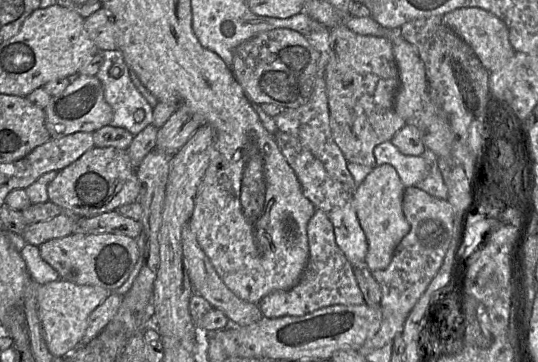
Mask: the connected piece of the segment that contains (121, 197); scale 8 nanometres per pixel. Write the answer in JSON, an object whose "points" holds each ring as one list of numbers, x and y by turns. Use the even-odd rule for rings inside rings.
{"points":[[94,146,57,172,47,187,49,200,77,219,118,210,123,205,139,201,140,182,136,169,127,150]]}

